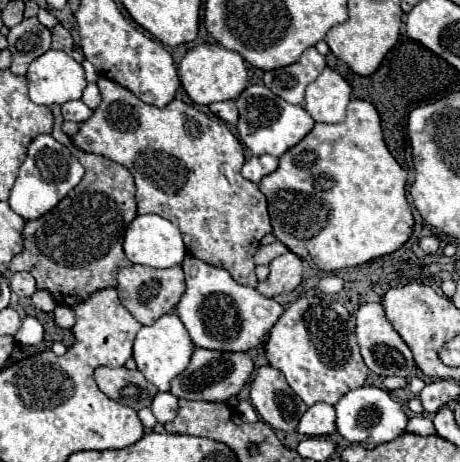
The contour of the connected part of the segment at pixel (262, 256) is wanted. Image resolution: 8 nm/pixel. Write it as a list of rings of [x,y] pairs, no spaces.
[[[275,241],[273,245],[261,245],[261,247],[257,249],[257,253],[255,253],[255,263],[257,263],[257,265],[269,265],[273,257],[277,257],[277,255],[281,255],[281,253],[285,253],[285,251],[287,251],[285,245],[279,243],[279,241]]]

